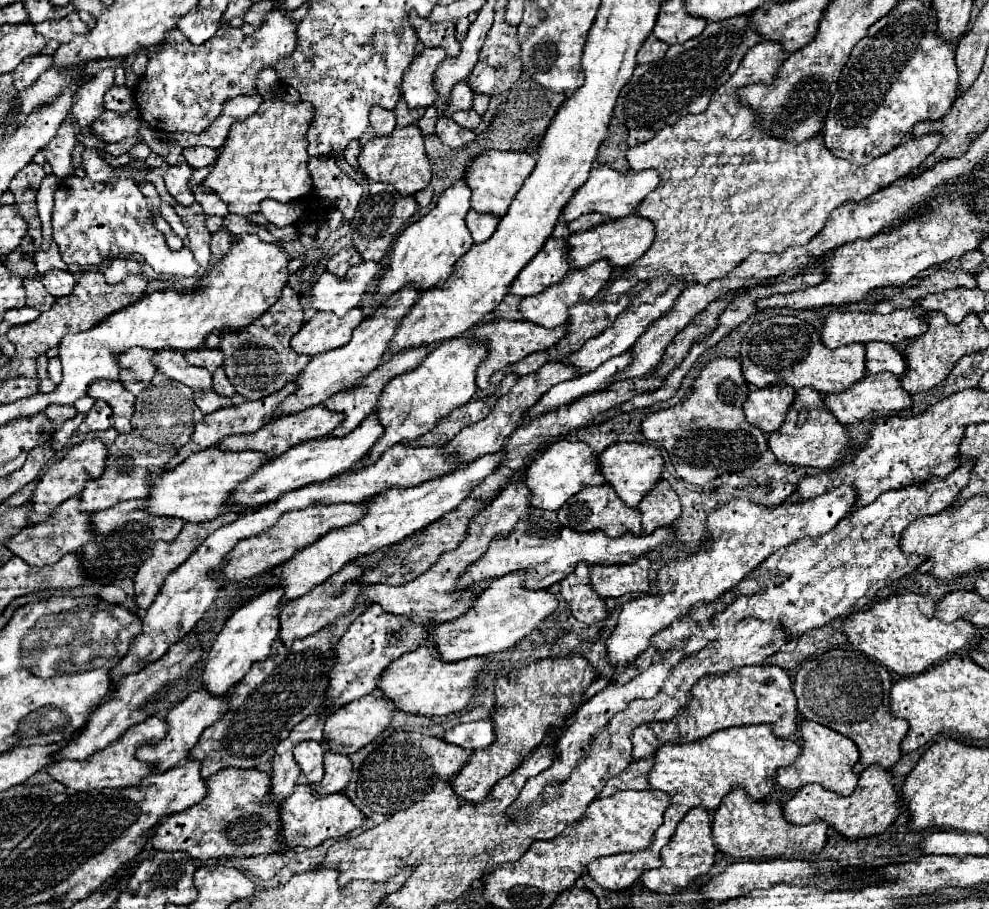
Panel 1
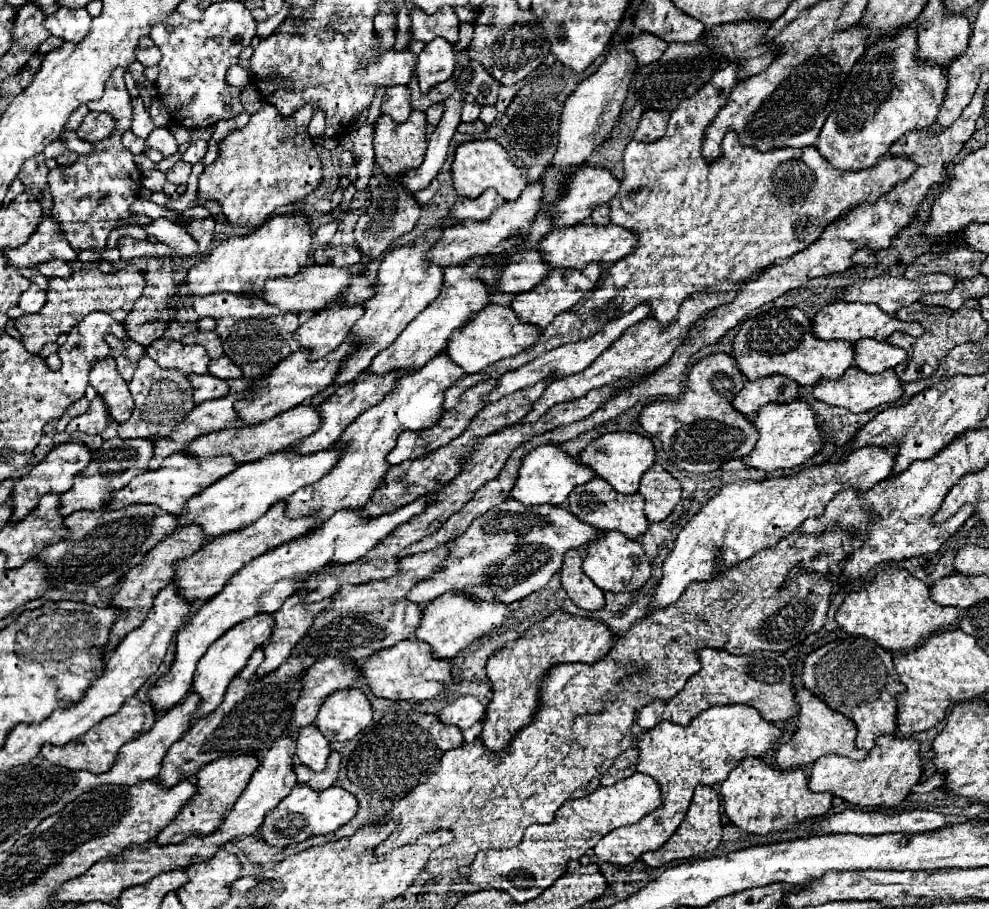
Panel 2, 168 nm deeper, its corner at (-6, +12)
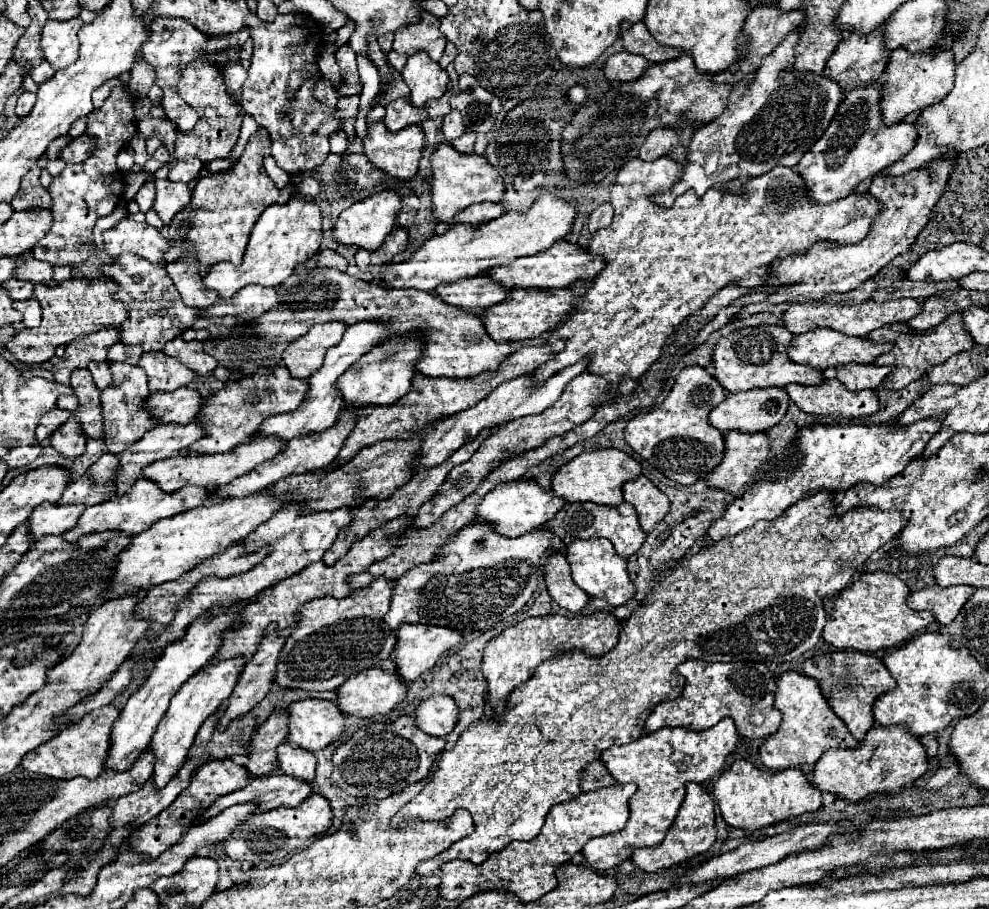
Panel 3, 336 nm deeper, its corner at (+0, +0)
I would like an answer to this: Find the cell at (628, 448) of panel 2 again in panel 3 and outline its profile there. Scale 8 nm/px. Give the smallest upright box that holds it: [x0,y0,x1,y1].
[552,449,642,505]

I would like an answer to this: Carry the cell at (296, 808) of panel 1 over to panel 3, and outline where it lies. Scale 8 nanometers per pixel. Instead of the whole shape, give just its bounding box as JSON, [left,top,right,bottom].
[224,793,334,863]

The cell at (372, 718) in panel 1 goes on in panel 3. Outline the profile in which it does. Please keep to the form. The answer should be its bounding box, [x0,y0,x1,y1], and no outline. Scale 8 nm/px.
[288,699,346,751]

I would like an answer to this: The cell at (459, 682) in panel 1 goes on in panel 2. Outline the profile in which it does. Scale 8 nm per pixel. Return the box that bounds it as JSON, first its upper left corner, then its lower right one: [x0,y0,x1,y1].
[360,639,450,701]

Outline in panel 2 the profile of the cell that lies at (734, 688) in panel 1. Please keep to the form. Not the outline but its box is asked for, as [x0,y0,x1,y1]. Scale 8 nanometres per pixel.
[638,649,798,729]

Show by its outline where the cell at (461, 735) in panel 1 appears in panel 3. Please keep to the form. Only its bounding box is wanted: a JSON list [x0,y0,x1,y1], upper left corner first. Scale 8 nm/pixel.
[416,695,460,737]

